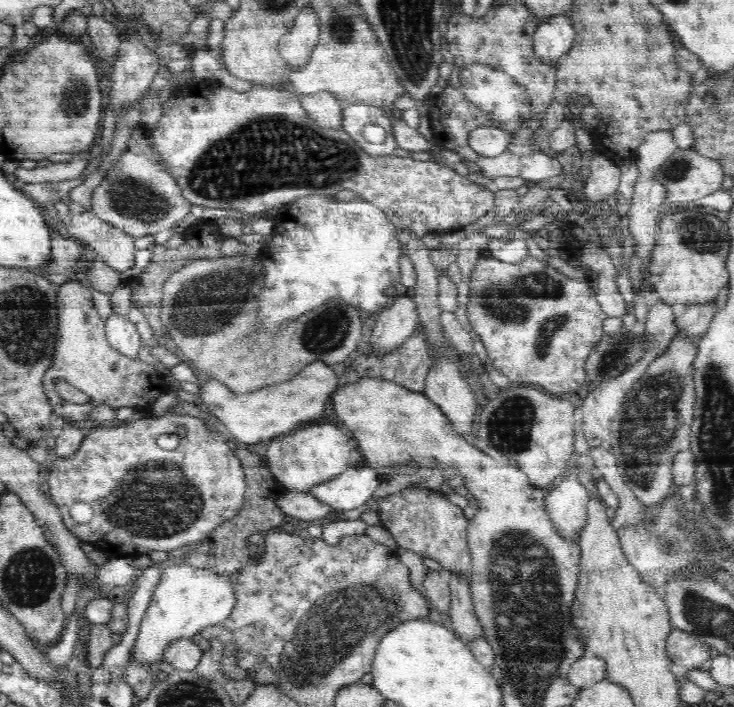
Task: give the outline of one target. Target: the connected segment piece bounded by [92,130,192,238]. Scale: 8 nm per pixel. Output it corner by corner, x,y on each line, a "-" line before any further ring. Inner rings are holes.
140,130
130,134
130,142
120,152
120,160
108,172
106,180
92,192
92,213
136,238
173,229
176,222
189,216
192,206
191,201
183,196
178,181
171,175
170,163
154,149
154,143
146,144
148,134
150,130
146,130
146,136

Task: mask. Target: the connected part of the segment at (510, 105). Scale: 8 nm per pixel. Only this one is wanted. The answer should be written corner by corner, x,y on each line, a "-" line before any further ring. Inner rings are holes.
478,64
464,67
459,76
462,94
474,103
479,110
486,112
491,120
498,120
499,128
511,133
517,129
520,121
529,119
529,106
527,106
525,92
512,79
512,76
497,71
497,68

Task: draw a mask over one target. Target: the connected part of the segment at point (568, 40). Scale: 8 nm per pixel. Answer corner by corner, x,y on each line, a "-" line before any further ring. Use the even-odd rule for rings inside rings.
566,14
548,16
539,22
532,37
534,52
548,63
558,63
570,48
575,38
575,30

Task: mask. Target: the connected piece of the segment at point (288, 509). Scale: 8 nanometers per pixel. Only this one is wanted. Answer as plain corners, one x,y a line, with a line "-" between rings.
286,492
277,500
277,507
286,515
299,519
303,525
320,523
333,514
331,506
320,502
311,492

